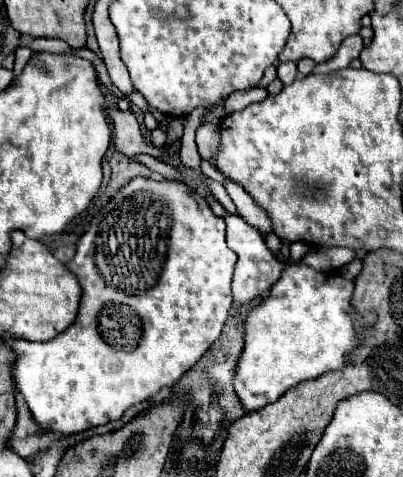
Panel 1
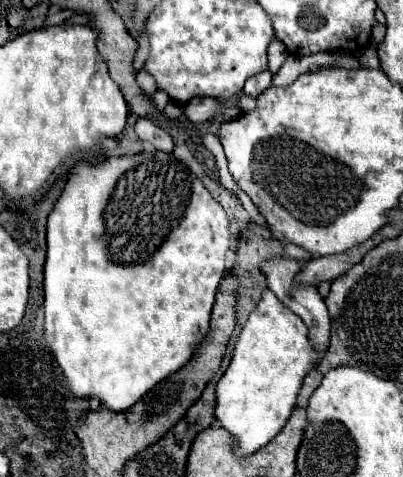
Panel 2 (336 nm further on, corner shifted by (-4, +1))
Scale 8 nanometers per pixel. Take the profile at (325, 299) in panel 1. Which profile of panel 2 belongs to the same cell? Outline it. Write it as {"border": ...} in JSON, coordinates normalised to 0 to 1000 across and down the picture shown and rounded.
{"border":[[[660,606],[620,656],[581,727],[576,757],[536,807],[531,874],[576,912],[586,958],[650,941],[710,891],[734,828],[764,778],[784,769],[789,740],[764,715],[764,690],[695,627]]]}

